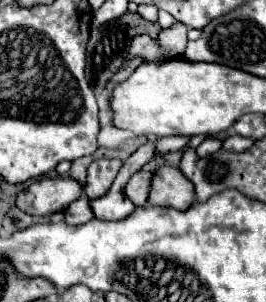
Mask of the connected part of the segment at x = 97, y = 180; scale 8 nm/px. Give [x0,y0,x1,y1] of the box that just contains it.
[85,160,121,200]

